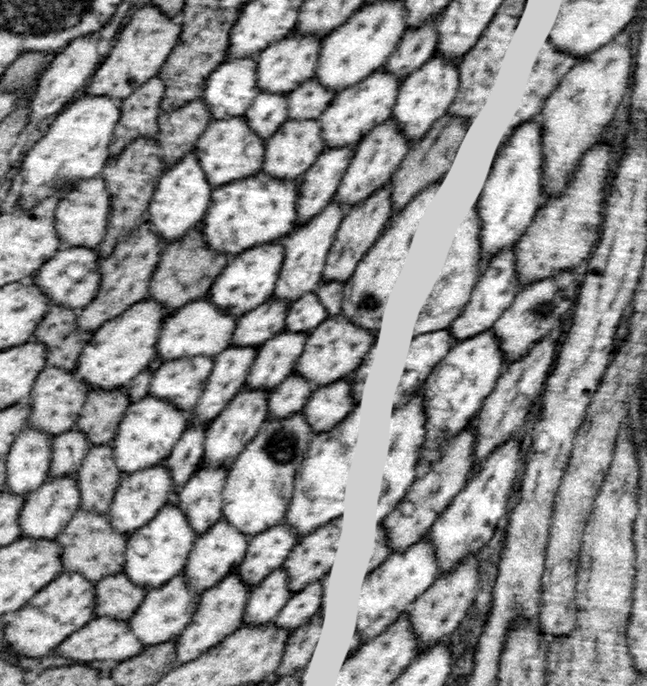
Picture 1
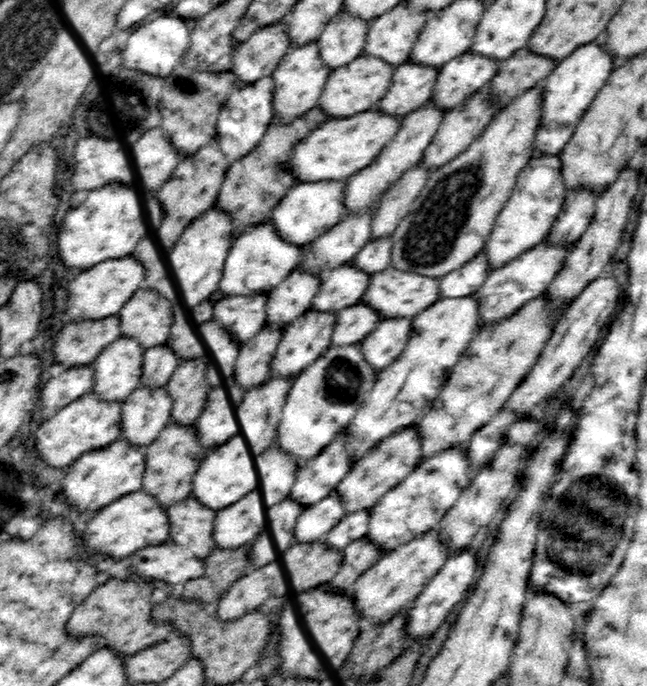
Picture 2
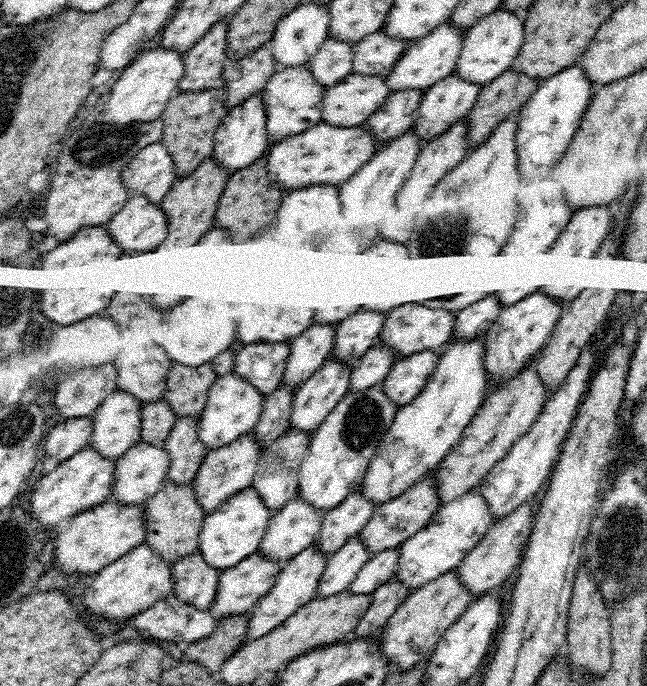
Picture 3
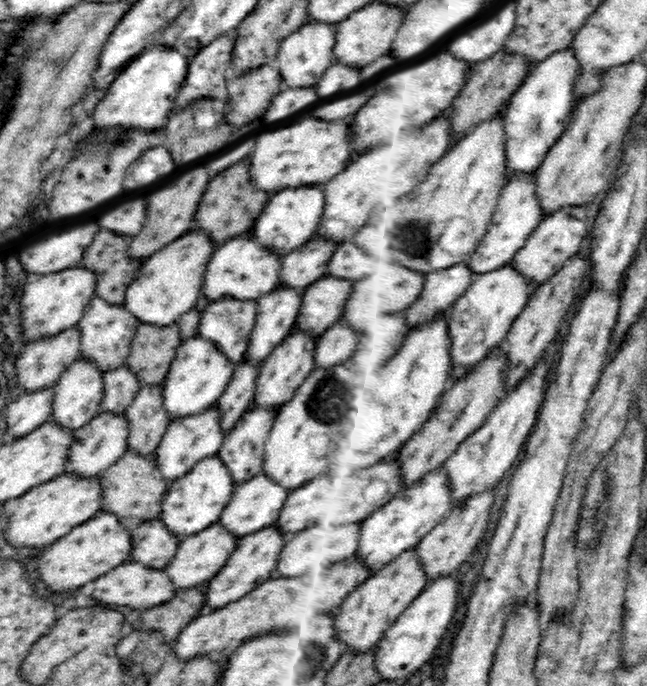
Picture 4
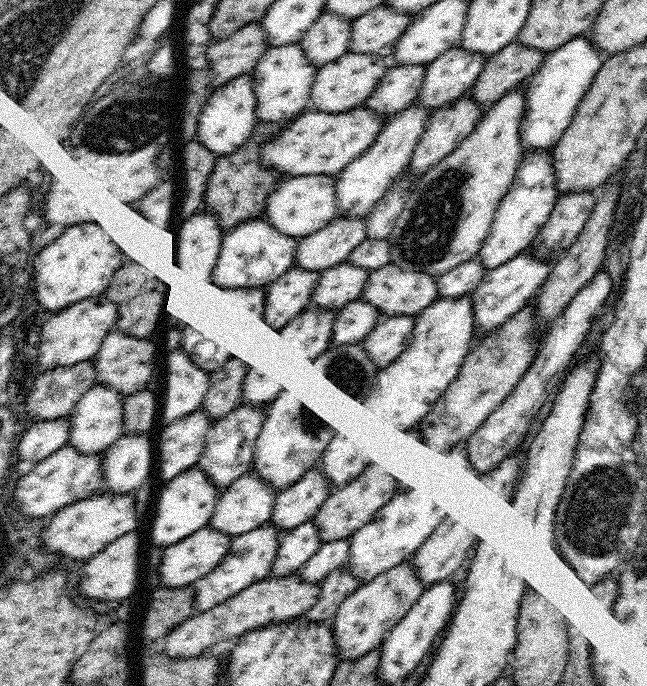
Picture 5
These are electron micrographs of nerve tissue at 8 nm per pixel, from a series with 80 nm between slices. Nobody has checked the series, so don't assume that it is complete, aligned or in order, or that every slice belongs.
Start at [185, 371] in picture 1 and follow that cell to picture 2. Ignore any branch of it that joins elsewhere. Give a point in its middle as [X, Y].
[245, 314]

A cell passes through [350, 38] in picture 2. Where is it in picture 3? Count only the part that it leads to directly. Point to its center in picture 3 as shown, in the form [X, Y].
[334, 61]

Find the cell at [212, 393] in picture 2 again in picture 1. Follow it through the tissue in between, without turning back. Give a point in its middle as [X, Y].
[141, 495]

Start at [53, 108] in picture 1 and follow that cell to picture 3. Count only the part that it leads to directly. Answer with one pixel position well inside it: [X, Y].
[118, 53]

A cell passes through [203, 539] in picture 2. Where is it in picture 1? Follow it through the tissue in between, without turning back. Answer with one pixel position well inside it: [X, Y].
[118, 597]

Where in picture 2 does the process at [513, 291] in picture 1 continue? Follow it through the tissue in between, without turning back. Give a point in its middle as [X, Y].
[527, 217]

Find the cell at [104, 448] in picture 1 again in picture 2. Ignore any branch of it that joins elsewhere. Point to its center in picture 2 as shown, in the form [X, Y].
[187, 387]

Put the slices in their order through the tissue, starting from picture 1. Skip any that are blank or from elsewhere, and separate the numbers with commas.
1, 4, 3, 5, 2

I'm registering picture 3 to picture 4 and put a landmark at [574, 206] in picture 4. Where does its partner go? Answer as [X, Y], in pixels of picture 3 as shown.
[594, 215]

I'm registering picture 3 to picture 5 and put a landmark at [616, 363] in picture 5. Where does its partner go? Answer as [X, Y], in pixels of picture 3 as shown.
[637, 388]

